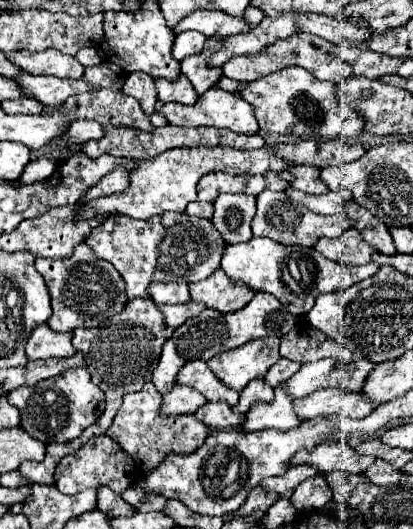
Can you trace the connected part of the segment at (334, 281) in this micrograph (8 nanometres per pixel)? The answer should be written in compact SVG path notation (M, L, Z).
M252 238L242 244L230 244L222 256L222 270L232 280L242 280L254 290L274 294L280 304L294 316L304 316L314 306L318 294L340 292L352 284L370 278L378 272L378 264L370 262L364 266L344 266L326 260L320 252L306 246L282 246L270 238Z

